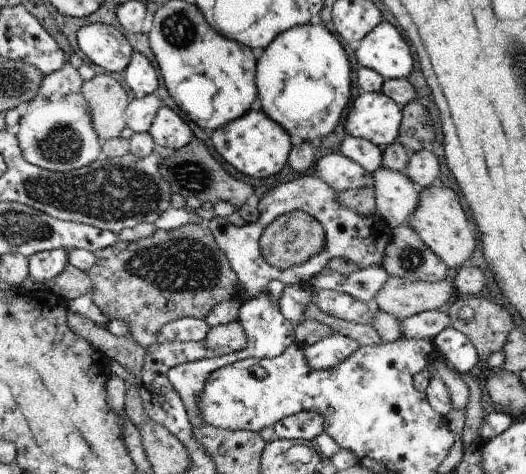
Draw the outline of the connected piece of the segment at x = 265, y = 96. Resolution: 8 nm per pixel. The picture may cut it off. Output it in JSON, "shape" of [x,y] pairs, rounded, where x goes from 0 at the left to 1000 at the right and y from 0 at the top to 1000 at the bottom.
{"shape":[[[586,49],[536,65],[500,105],[498,118],[489,124],[485,154],[496,232],[529,264],[536,264],[559,297],[593,297],[605,304],[608,291],[627,285],[639,272],[675,192],[675,181],[665,169],[669,141],[646,86],[614,51]]]}

